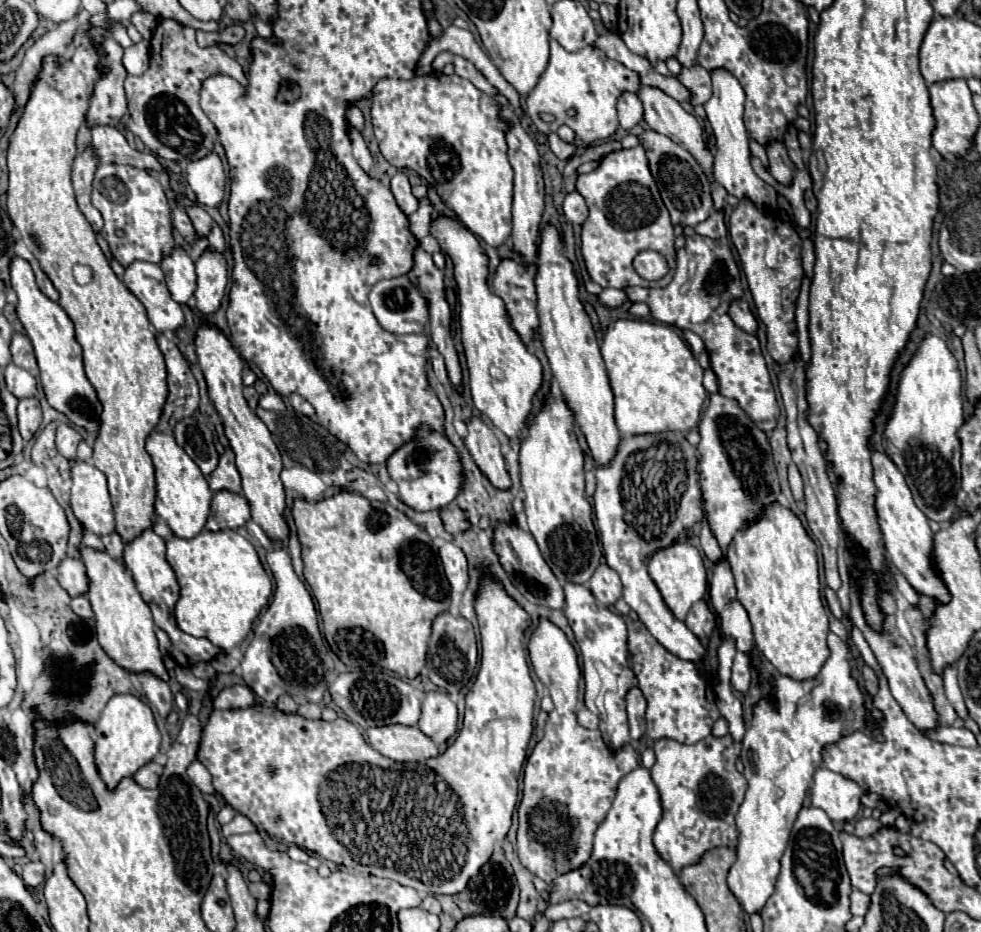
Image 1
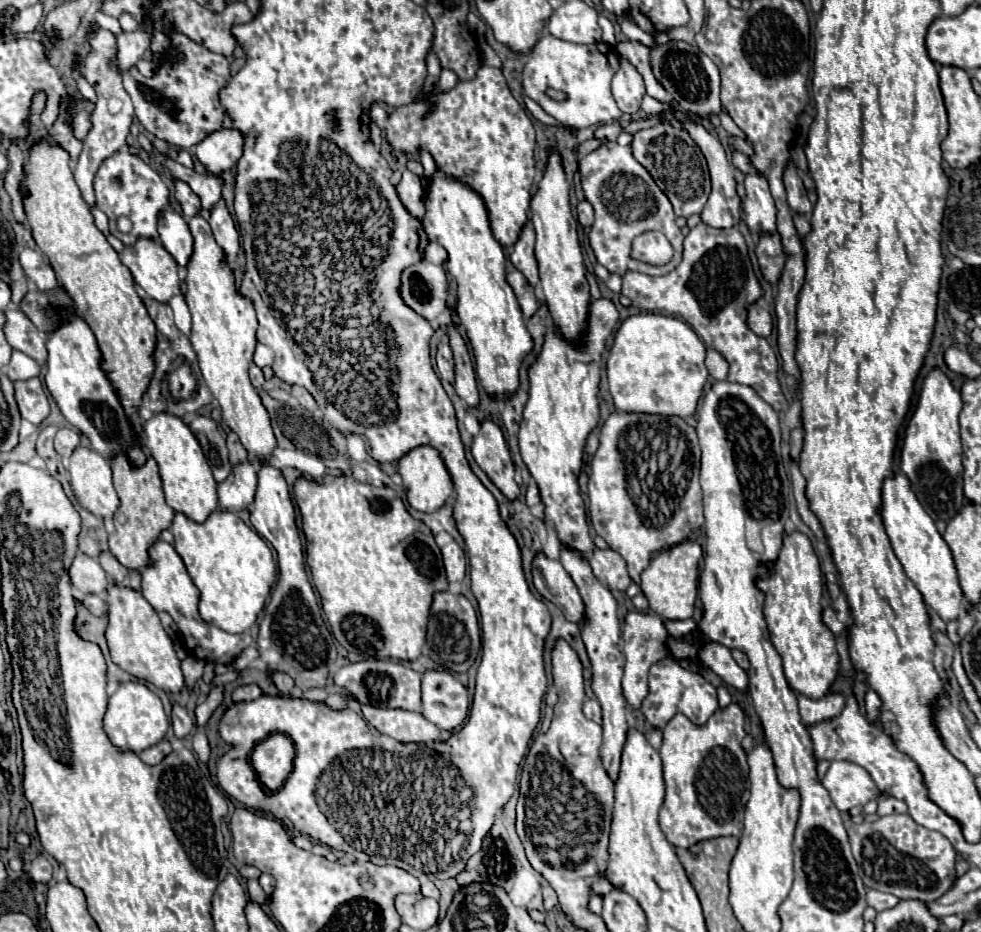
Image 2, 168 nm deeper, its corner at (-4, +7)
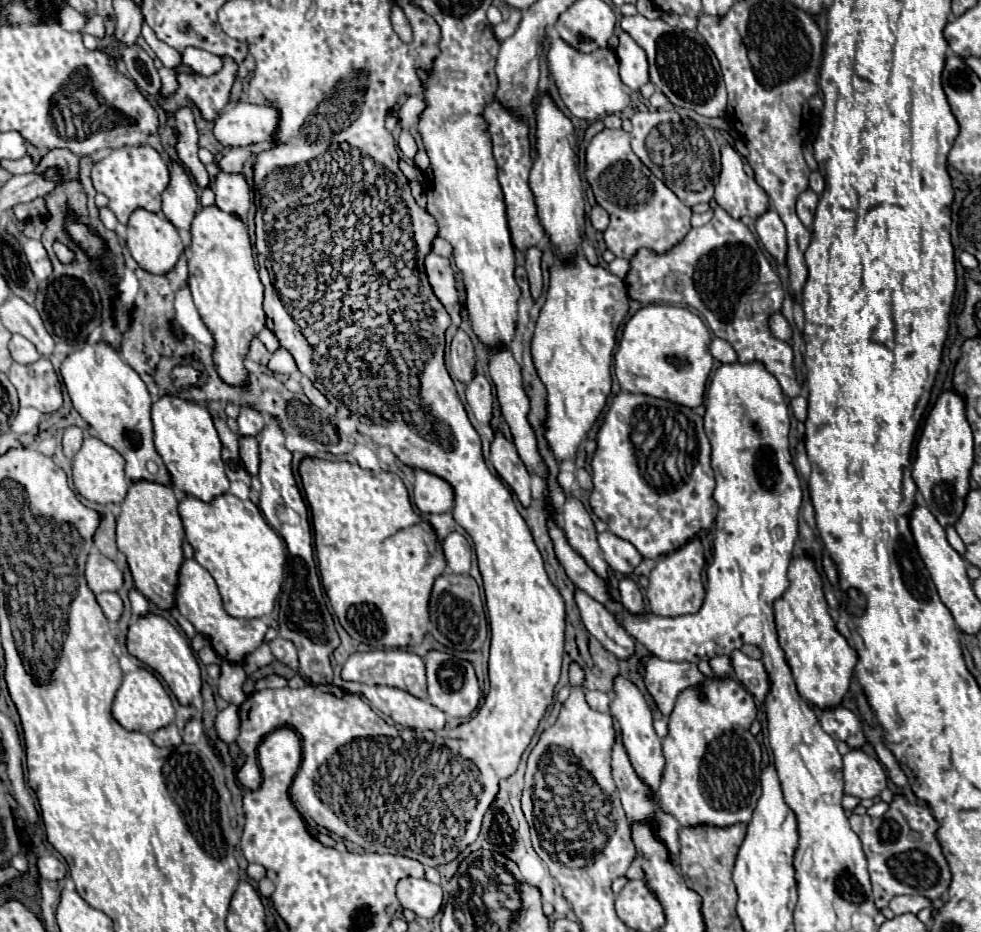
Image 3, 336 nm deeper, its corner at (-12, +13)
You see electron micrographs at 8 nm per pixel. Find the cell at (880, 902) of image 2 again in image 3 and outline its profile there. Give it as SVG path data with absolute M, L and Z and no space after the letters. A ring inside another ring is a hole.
M897 895L889 901L889 909L895 915L903 915L903 913L919 913L921 909L931 907L931 901L927 897L913 897L913 895Z

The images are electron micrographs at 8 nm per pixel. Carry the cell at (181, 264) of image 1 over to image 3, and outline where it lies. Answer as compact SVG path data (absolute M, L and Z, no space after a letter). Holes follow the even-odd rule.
M171 165L171 183L163 191L163 215L175 225L177 231L189 231L195 211L199 207L195 187L189 175L179 165Z

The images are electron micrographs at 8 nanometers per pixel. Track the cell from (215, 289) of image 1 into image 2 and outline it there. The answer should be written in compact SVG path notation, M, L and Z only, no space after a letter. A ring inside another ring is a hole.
M219 199L219 203L211 209L209 225L213 229L217 243L225 249L227 261L233 261L237 257L237 251L239 251L239 233L237 233L237 227L235 227L231 213L227 211L225 199Z

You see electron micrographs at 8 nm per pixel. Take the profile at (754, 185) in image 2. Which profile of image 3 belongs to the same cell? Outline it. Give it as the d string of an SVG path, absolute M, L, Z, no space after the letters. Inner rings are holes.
M769 209L757 217L757 235L765 249L779 261L785 263L787 241L785 241L785 225L777 211Z

